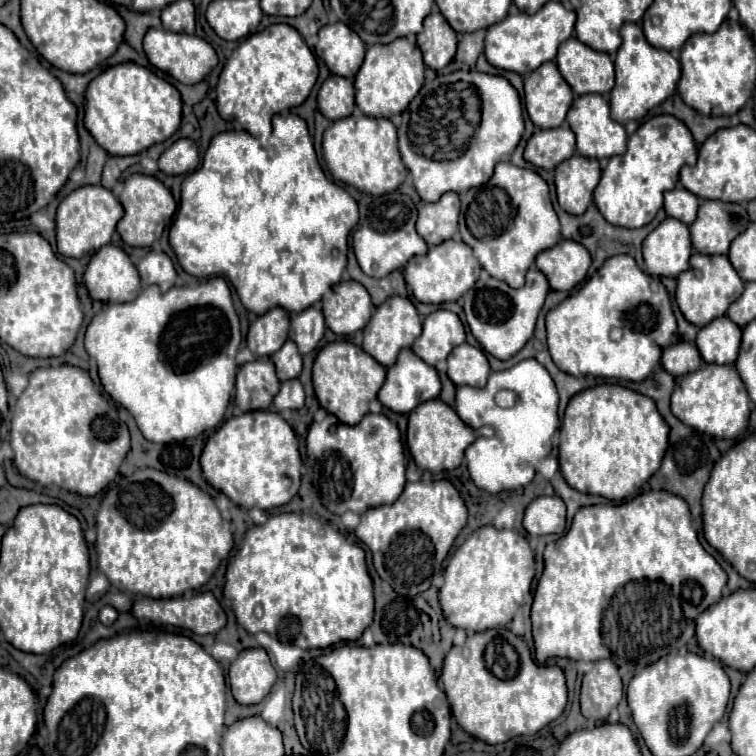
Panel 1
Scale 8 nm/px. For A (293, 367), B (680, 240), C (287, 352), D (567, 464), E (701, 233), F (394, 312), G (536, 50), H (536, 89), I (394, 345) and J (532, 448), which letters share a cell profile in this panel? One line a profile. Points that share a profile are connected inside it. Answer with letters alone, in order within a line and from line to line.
A C
B
D
E
F I
G
H
J

